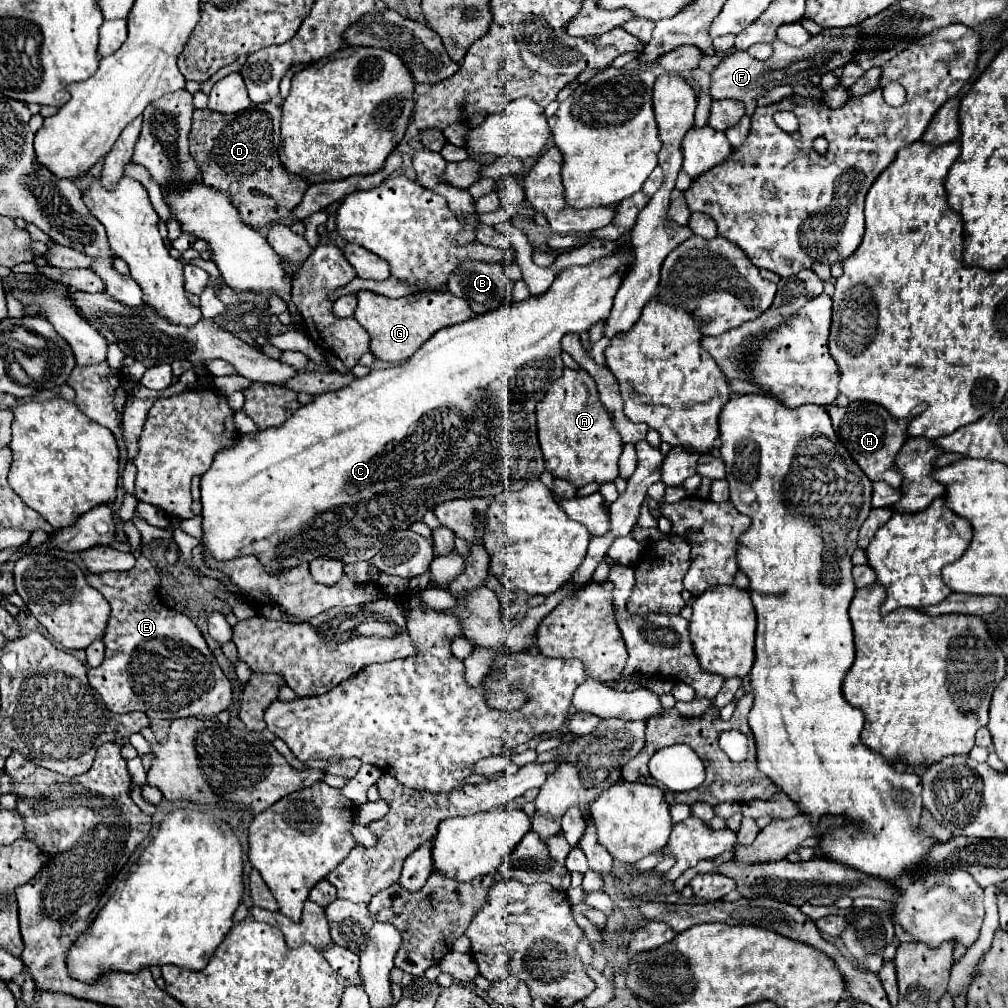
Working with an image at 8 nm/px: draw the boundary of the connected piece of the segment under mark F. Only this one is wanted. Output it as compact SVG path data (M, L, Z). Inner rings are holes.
M830 28L818 36L812 36L808 40L808 46L802 46L800 50L796 50L796 48L780 42L780 38L776 38L774 56L766 62L752 58L748 52L732 50L730 54L726 54L722 58L722 62L712 72L710 98L712 100L734 98L740 102L752 102L752 100L764 96L762 90L768 92L776 86L784 86L784 84L792 86L792 84L796 84L802 78L808 78L812 74L826 74L826 72L832 72L836 68L846 66L864 42L868 42L868 40L862 38L860 34L856 34L856 30L852 30L852 28L840 28L840 30Z

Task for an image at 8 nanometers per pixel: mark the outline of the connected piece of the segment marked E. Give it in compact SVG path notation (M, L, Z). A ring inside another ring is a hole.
M138 556L136 566L128 572L104 572L104 574L86 574L86 580L96 588L110 604L110 622L104 634L106 658L102 666L88 670L88 680L92 688L104 698L106 706L116 714L126 714L140 710L148 718L158 720L176 720L176 718L208 718L226 710L232 702L230 680L220 670L214 654L210 652L198 626L184 614L168 608L160 598L160 576L158 570L150 564L148 558Z

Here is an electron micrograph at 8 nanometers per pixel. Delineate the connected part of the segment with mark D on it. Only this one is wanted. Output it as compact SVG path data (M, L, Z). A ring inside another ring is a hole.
M272 102L256 104L236 114L220 114L206 108L206 110L196 110L192 118L190 154L200 166L204 184L224 190L232 198L232 204L238 206L238 212L240 216L244 216L244 222L248 222L254 228L270 226L272 222L284 222L290 216L290 212L302 202L302 196L310 186L304 178L296 174L288 174L278 158L280 120L282 120L282 108Z

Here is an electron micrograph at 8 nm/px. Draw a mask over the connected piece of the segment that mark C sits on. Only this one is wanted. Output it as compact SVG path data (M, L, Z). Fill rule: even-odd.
M618 246L618 250L602 256L586 266L572 266L556 274L552 286L540 294L530 296L522 302L504 302L496 310L480 314L476 318L466 320L464 324L454 324L438 330L408 362L402 366L392 366L384 370L372 370L364 378L356 378L350 386L314 396L314 402L296 410L296 416L290 418L288 424L278 428L268 428L258 434L242 434L236 438L232 448L224 448L216 454L208 472L200 478L202 492L202 556L212 556L218 562L226 562L240 556L256 556L268 574L286 572L288 568L308 564L314 558L334 558L344 564L354 564L360 560L372 558L380 548L392 538L392 534L400 528L406 530L414 522L422 520L424 512L438 506L446 500L468 498L468 496L484 496L496 498L504 490L520 490L528 482L534 482L544 472L544 460L540 454L538 438L536 438L536 404L546 396L548 386L562 376L562 358L560 358L560 340L568 332L588 332L592 324L606 320L612 310L612 298L616 296L628 268L632 266L632 248Z

